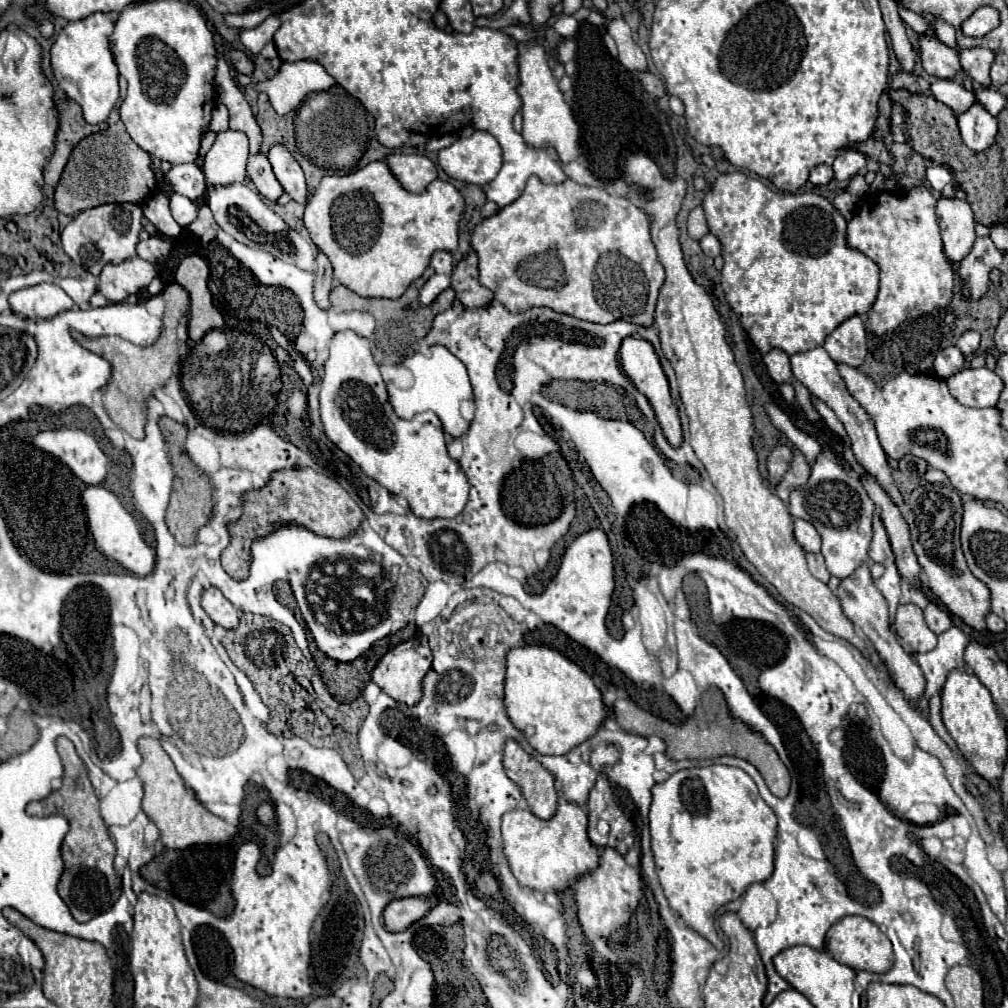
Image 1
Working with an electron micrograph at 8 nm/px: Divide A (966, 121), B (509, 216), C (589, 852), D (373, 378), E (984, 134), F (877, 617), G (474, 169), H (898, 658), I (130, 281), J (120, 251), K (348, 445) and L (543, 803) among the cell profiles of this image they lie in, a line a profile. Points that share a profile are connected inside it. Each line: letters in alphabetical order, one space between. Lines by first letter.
A E
B
C
D K
F H
G
I
J
L

